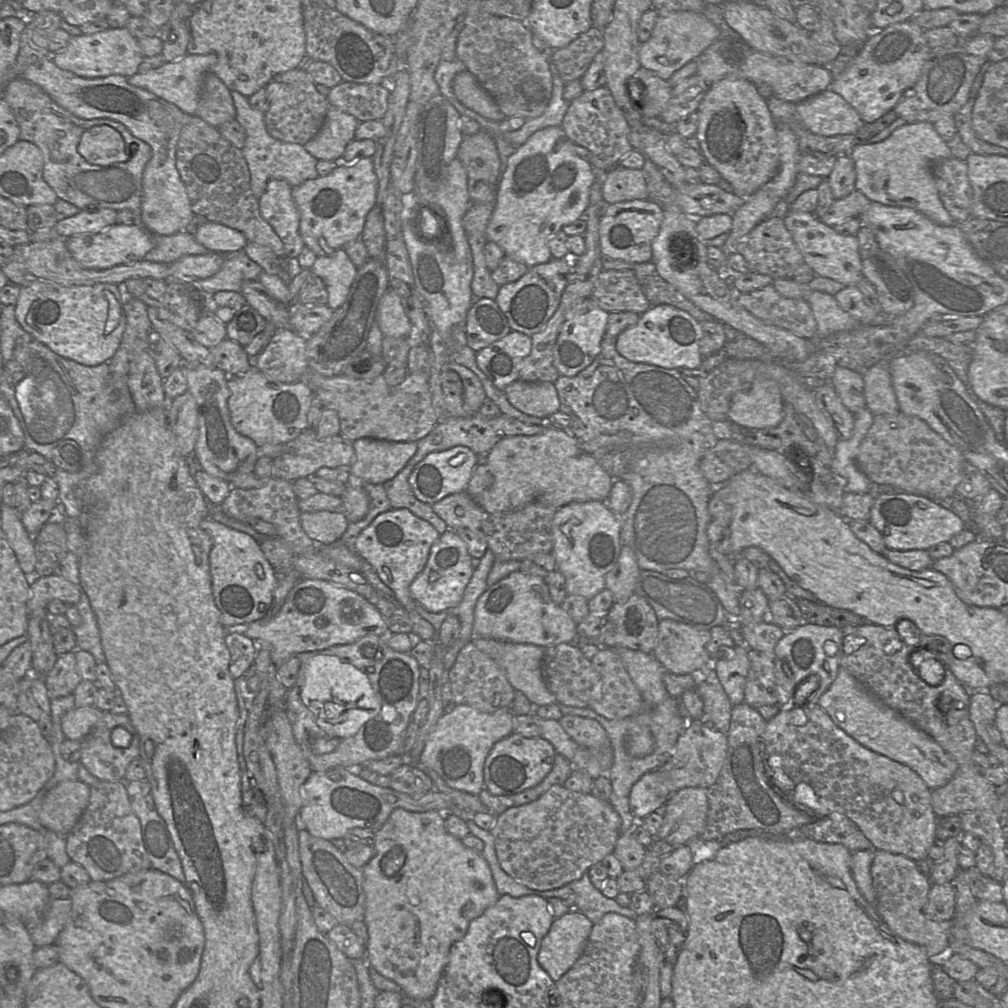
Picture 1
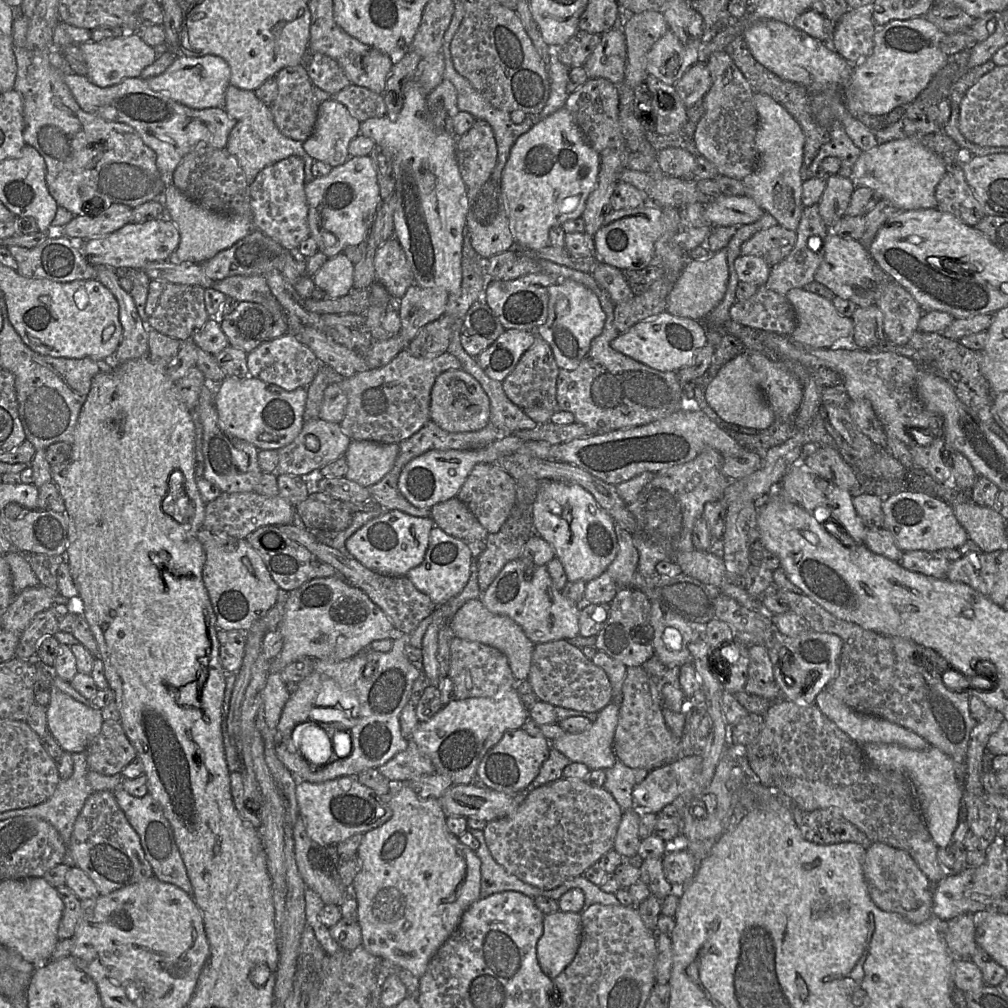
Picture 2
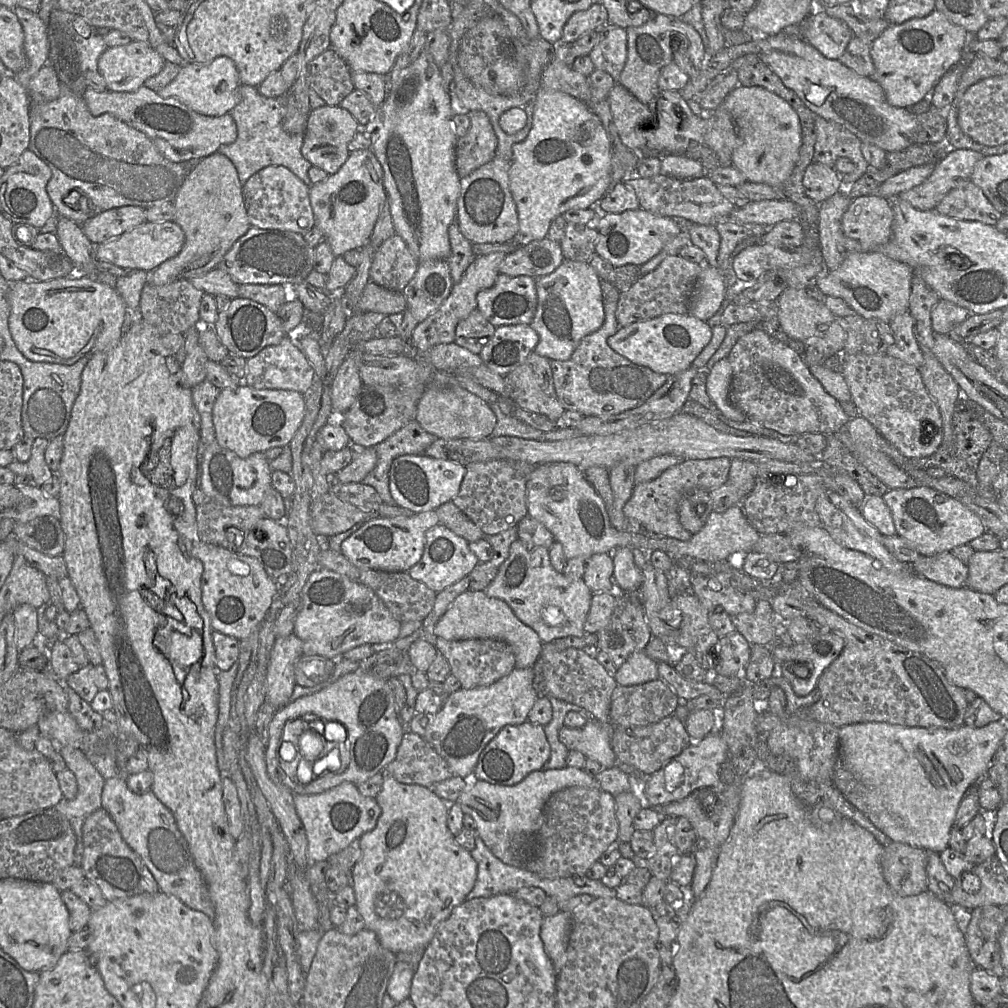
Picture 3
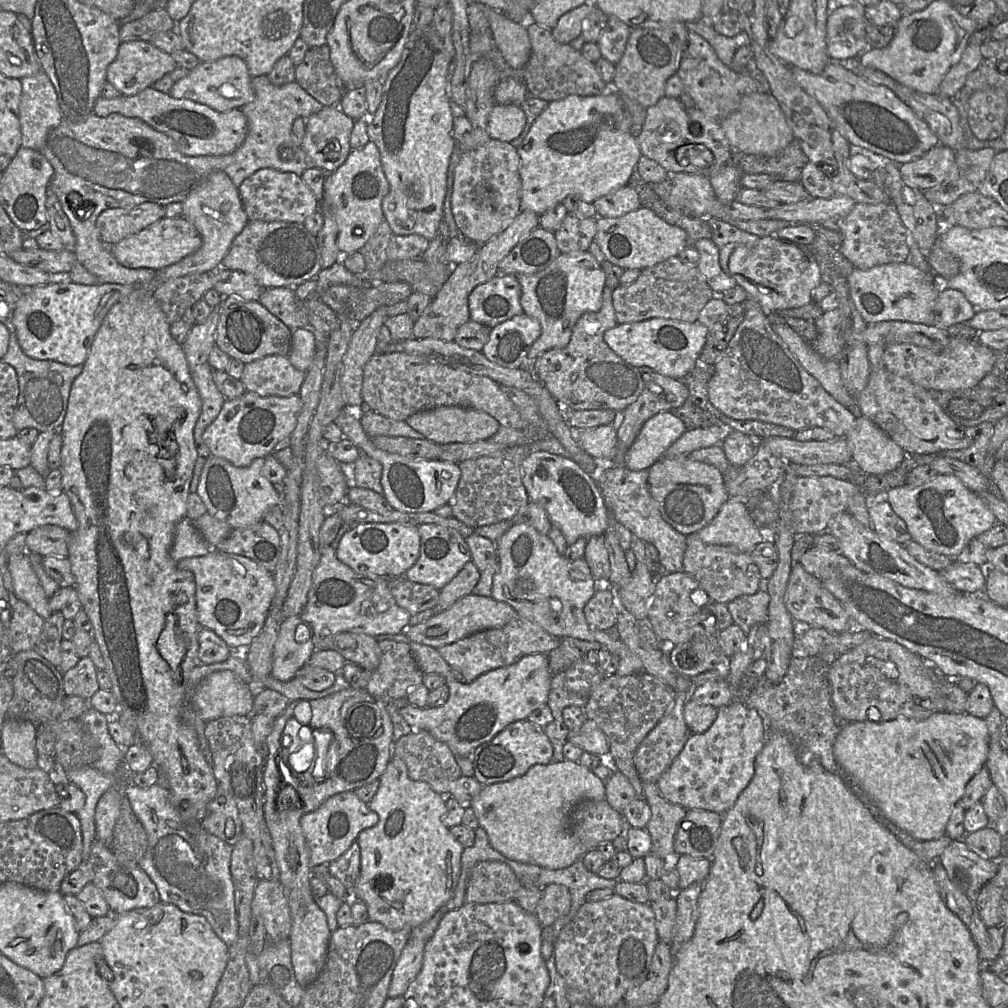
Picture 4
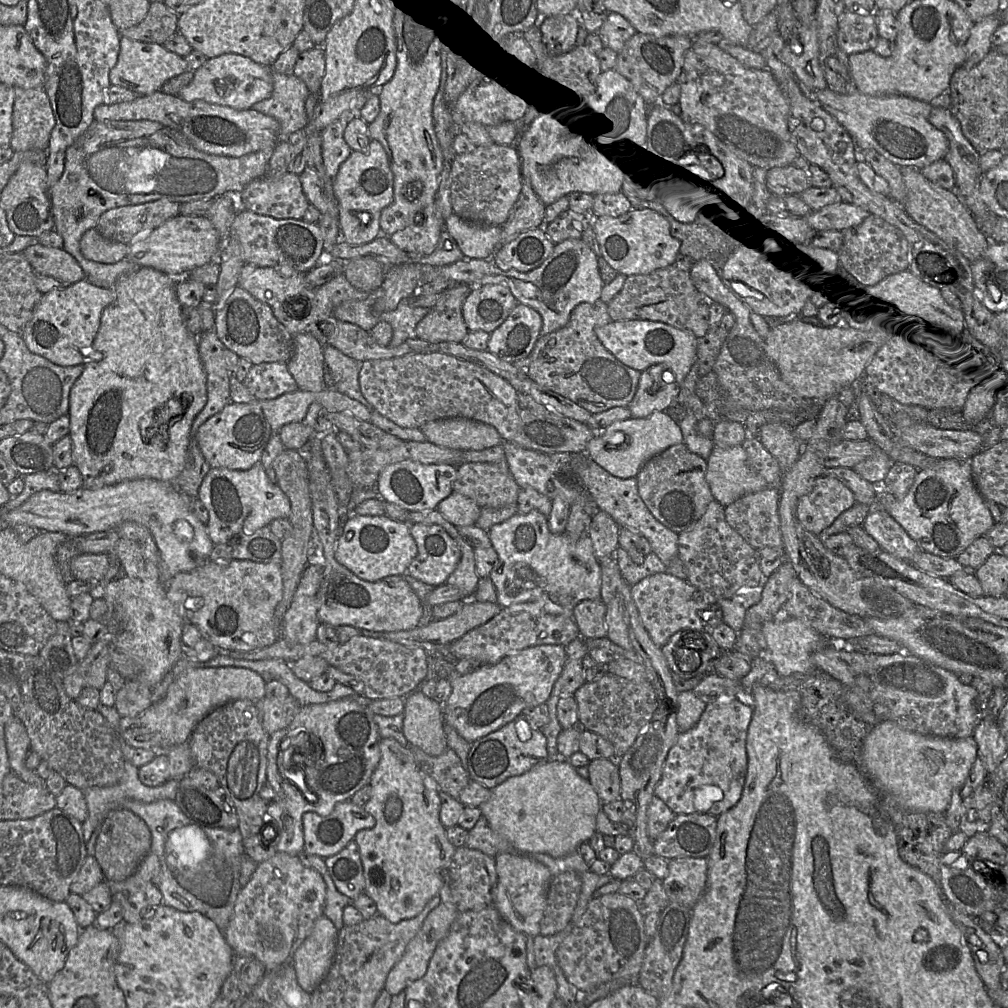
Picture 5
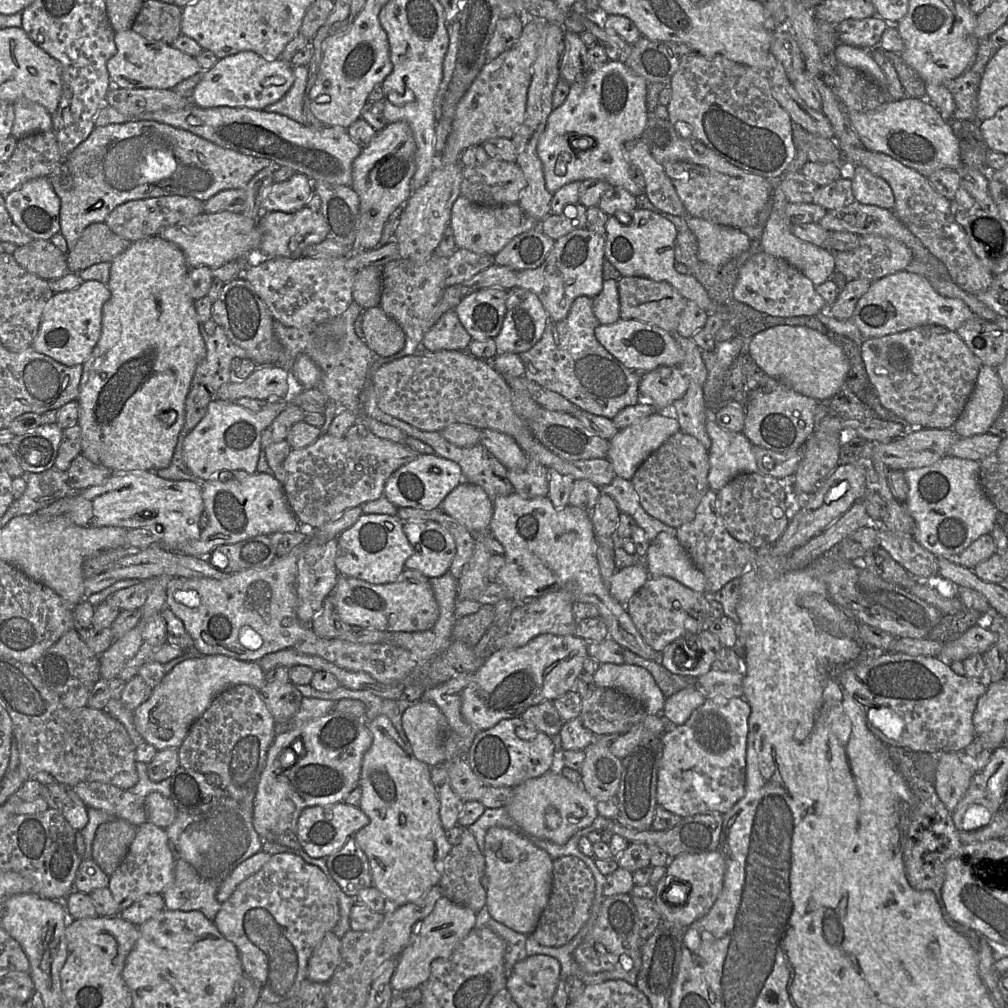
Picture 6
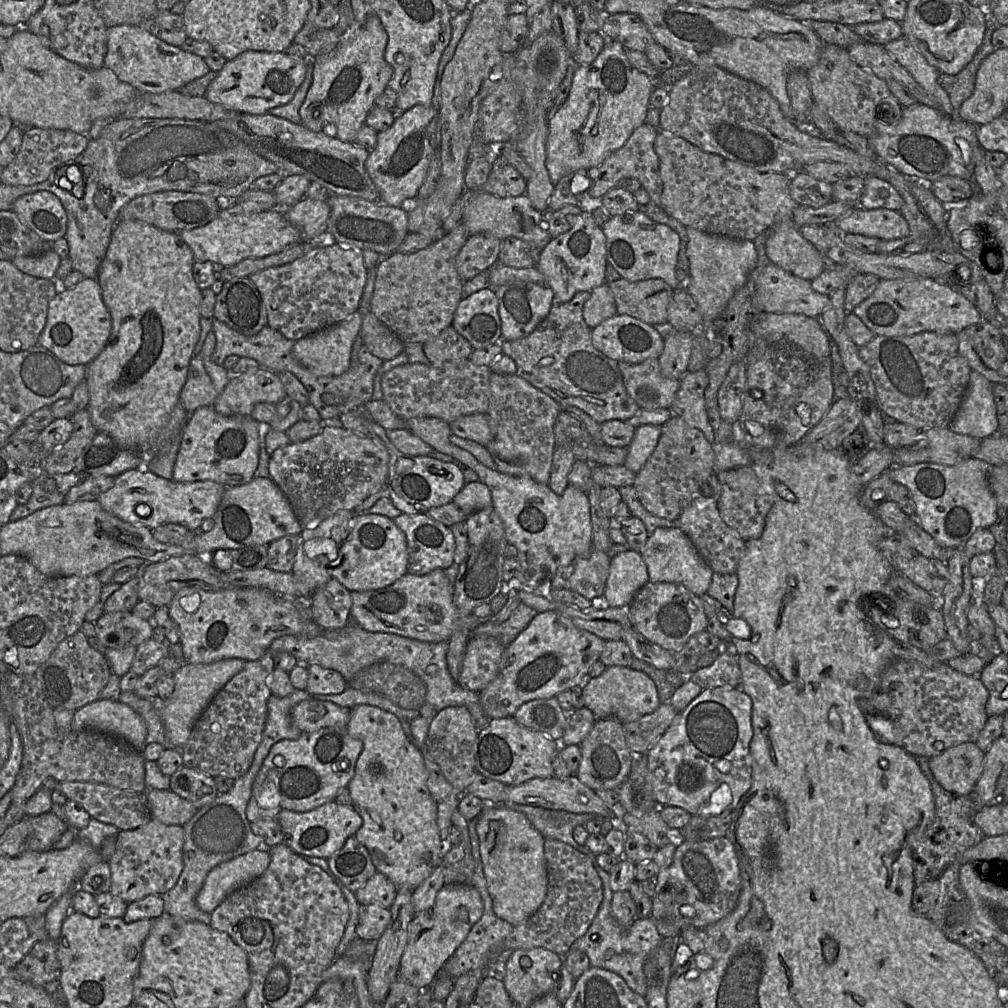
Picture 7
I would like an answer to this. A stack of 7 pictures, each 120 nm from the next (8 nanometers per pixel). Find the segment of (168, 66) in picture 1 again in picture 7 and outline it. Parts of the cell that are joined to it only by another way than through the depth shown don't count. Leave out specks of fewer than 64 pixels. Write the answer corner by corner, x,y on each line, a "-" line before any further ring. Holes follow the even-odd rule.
248,50
235,59
228,60
217,72
215,79
207,87
205,98
212,103
220,104
227,109
249,114
265,114
270,109
287,104
294,96
306,76
307,61
291,57
286,52
260,52

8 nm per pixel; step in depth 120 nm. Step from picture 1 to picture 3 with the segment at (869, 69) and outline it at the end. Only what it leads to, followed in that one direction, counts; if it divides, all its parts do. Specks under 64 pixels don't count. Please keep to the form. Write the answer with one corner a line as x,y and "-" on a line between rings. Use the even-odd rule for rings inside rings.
935,9
924,17
890,25
871,44
870,56
875,67
872,78
882,87
890,105
901,108
913,106
928,98
941,77
951,67
963,61
965,45
969,38
970,36
965,29
951,23

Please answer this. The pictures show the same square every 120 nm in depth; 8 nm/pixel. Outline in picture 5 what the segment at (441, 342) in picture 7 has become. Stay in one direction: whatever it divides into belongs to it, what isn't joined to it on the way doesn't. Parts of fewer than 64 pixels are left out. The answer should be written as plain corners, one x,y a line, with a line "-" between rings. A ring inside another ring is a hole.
456,283
448,288
445,299
441,299
426,316
417,324
417,338
428,342
454,342
462,343
469,330
462,315
462,305
471,291
471,287
465,283

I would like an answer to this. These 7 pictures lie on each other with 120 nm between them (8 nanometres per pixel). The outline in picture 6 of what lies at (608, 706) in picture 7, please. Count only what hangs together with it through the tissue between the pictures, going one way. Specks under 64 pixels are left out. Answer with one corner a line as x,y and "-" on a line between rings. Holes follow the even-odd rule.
601,664
593,674
596,687
620,690
638,701
648,715
662,714
666,697
652,674
631,664

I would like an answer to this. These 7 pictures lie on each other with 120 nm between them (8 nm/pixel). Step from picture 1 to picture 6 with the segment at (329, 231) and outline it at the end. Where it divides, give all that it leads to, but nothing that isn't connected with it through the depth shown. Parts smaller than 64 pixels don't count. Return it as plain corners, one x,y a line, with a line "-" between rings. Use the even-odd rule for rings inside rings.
398,121
378,131
355,158
351,188
358,194
360,201
356,248
370,250
378,247
389,216
409,199
412,194
411,180
416,171
415,155
416,143
412,130
405,121

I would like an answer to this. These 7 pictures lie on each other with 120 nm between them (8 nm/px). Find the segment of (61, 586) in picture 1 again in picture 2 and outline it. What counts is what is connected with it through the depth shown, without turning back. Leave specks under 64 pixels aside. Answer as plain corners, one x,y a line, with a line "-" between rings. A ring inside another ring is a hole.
43,585
26,588
14,599
2,617
1,630
22,633
34,617
57,603
68,600
59,591

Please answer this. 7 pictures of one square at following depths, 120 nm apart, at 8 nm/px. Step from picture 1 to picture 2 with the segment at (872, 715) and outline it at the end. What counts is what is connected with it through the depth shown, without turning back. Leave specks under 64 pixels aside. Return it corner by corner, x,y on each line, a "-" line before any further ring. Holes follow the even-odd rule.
823,690
817,695
814,704
859,746
868,743
896,744
913,750
924,750
931,746
924,738
900,725
852,710
827,690

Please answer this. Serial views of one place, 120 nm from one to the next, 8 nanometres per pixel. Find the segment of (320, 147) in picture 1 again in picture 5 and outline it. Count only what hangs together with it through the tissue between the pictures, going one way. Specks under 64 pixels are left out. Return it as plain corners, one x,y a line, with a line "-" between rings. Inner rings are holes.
345,111
341,117
327,127
322,133
323,160
327,173
334,179
341,164
349,157
353,151
344,138
351,111

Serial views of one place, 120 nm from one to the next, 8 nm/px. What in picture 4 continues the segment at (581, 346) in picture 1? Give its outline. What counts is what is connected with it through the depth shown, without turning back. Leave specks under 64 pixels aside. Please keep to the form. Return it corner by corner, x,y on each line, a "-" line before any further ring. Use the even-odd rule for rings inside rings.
589,251
561,253
547,268
532,275
515,275
520,287
520,304
523,312
535,318
541,325
541,334
531,345
526,365
544,352
565,347
571,338
578,319
586,312
598,312
601,308
606,278
603,268

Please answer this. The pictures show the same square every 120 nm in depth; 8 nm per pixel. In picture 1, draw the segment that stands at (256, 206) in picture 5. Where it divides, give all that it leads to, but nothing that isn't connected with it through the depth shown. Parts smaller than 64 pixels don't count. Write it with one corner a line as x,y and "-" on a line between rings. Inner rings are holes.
272,179
258,199
261,216
270,224
285,248
285,257
297,258
305,244
299,232
300,215
292,198
293,187
285,180

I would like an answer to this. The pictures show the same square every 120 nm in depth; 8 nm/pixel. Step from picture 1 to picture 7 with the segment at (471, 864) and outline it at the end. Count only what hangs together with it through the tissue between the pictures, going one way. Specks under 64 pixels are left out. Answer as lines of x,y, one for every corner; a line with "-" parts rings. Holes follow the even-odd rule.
358,705
352,708
346,729
352,737
363,742
355,775
347,786
353,800
352,807
363,819
354,837
368,850
377,872
387,876
397,888
414,891
441,865
447,847
440,838
437,805
427,785
428,772
422,752
407,738
397,716
375,706

